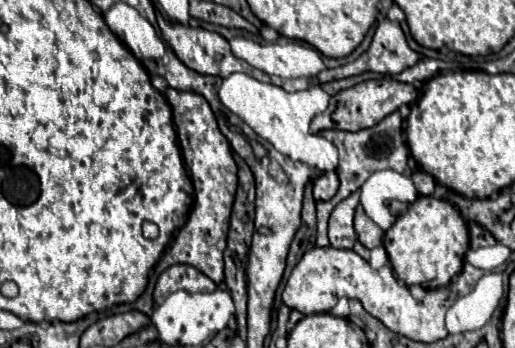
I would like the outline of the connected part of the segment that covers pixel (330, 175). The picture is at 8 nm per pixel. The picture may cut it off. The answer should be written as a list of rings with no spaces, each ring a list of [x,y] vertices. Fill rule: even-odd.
[[[328,171],[328,173],[320,175],[314,181],[314,199],[316,201],[328,201],[328,199],[332,199],[336,195],[336,191],[338,191],[338,185],[340,185],[340,181],[338,181],[336,171]]]

